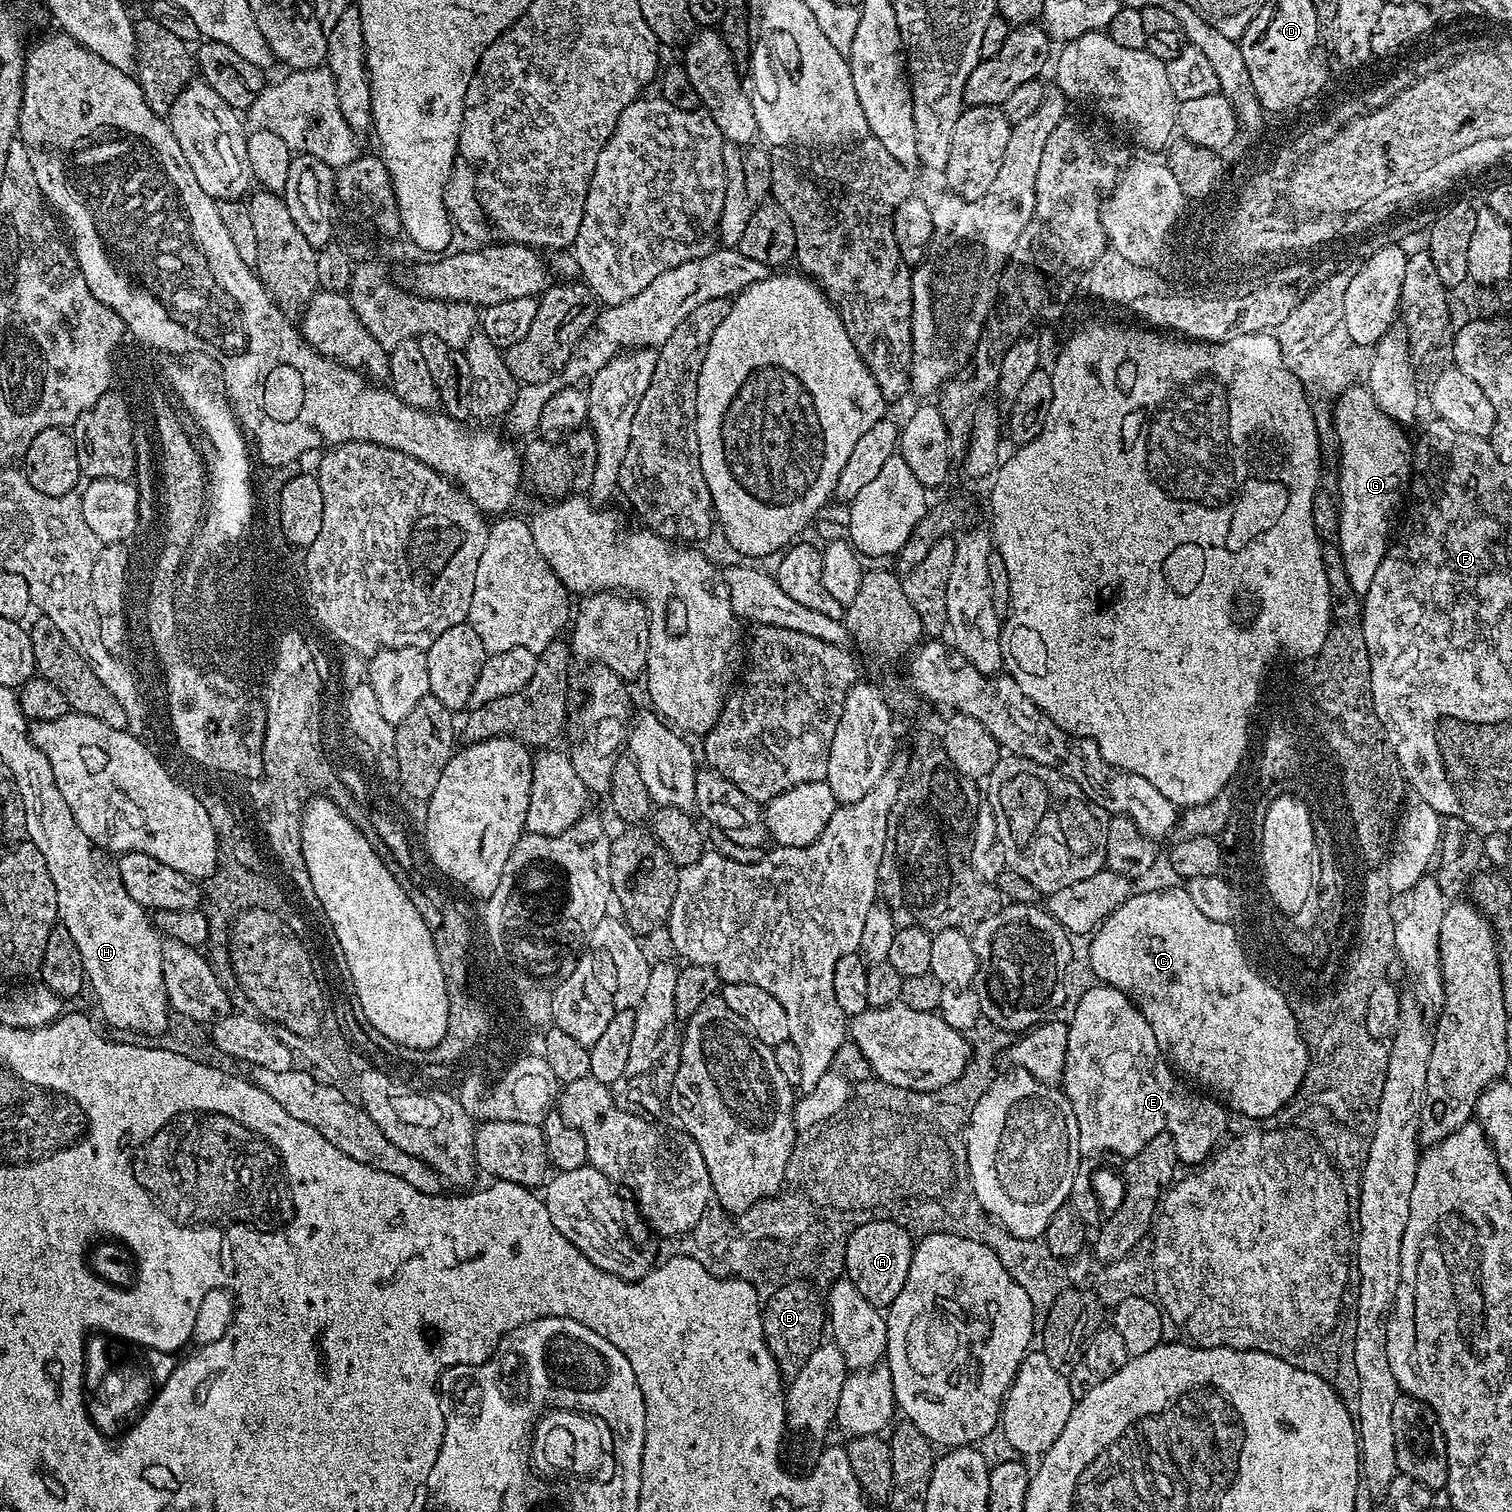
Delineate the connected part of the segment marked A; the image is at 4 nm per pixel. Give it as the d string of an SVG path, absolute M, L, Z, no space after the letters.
M868 1222L847 1233L844 1244L844 1268L846 1278L870 1302L881 1310L887 1310L898 1298L902 1286L906 1286L906 1274L910 1274L910 1262L914 1247L913 1237L907 1230L892 1222Z

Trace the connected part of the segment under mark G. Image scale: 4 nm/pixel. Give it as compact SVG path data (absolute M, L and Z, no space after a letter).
M1364 386L1348 388L1335 401L1334 431L1340 435L1340 440L1344 440L1344 480L1338 486L1340 506L1338 543L1350 586L1356 595L1362 598L1370 590L1370 584L1374 582L1374 573L1378 571L1378 566L1382 566L1382 558L1388 553L1388 545L1393 539L1394 525L1397 523L1398 513L1401 511L1402 501L1405 499L1406 489L1414 471L1414 444L1411 439L1408 441L1408 436L1404 433L1407 431L1382 412Z

